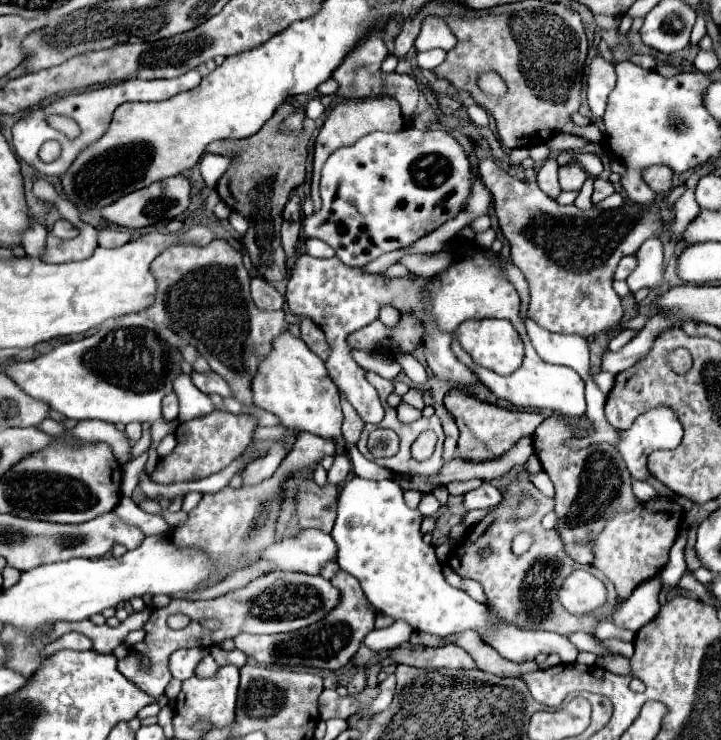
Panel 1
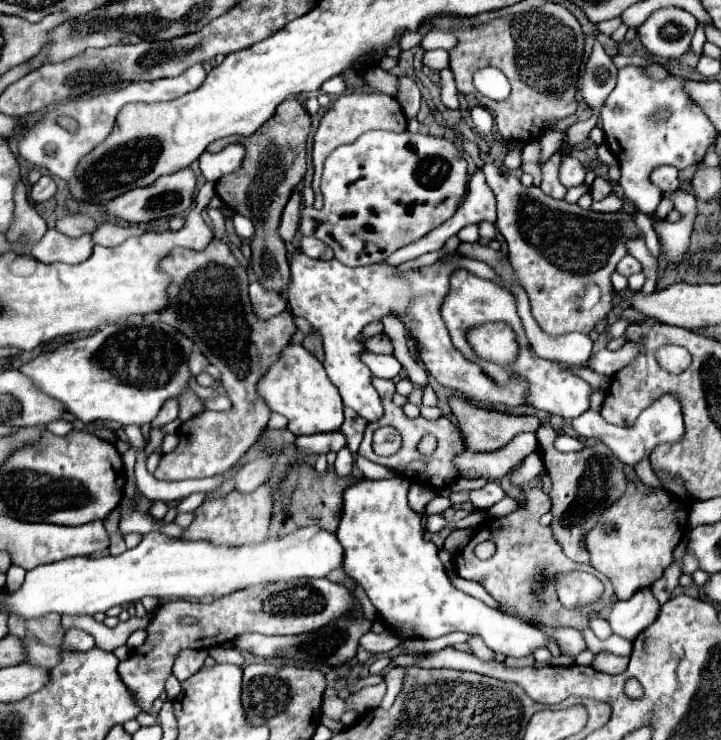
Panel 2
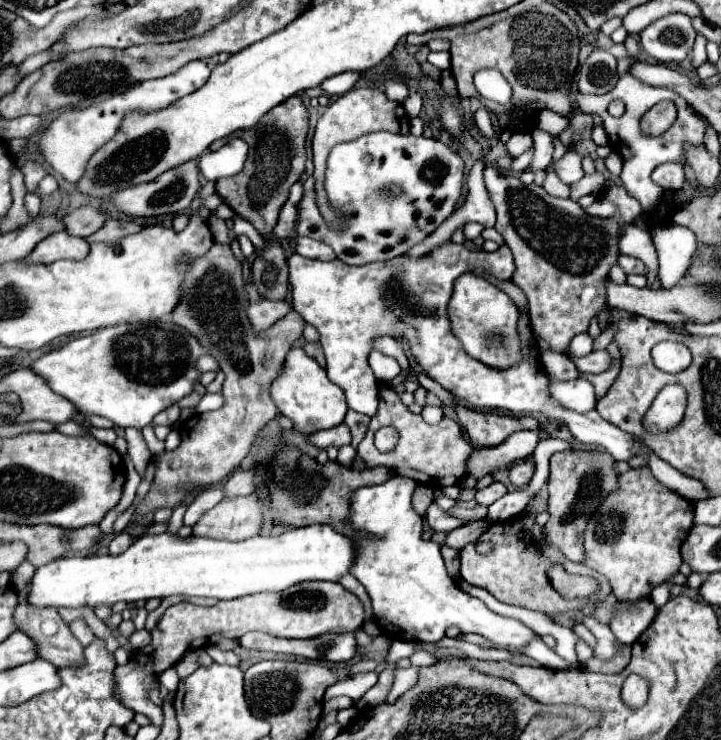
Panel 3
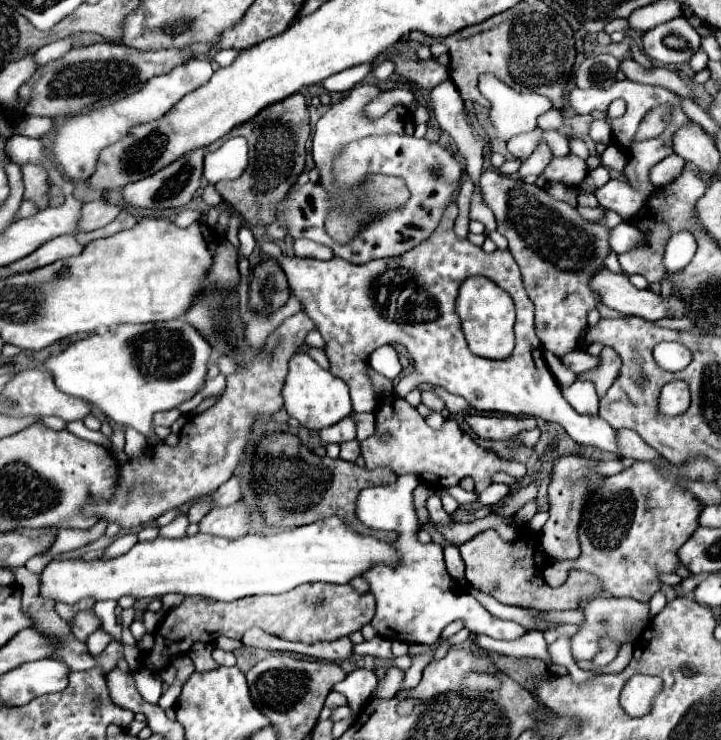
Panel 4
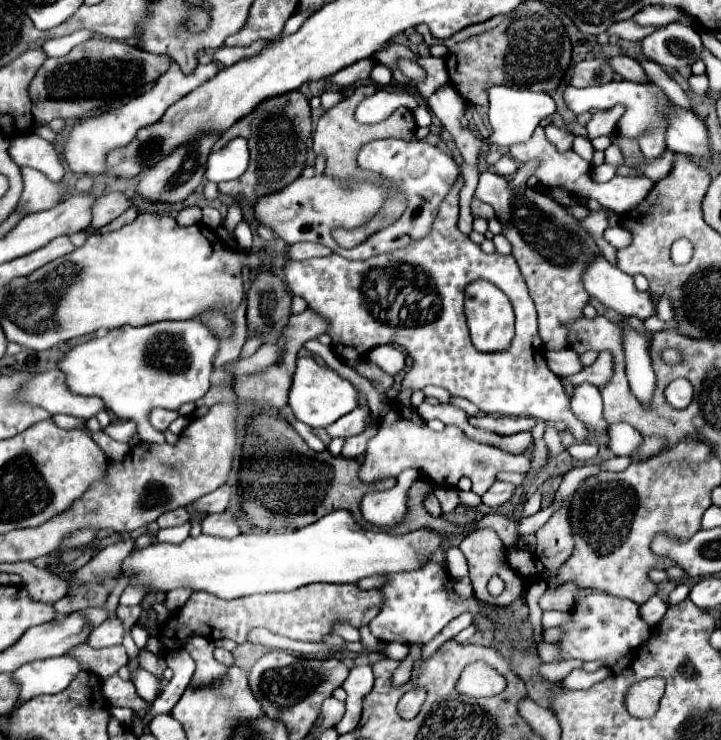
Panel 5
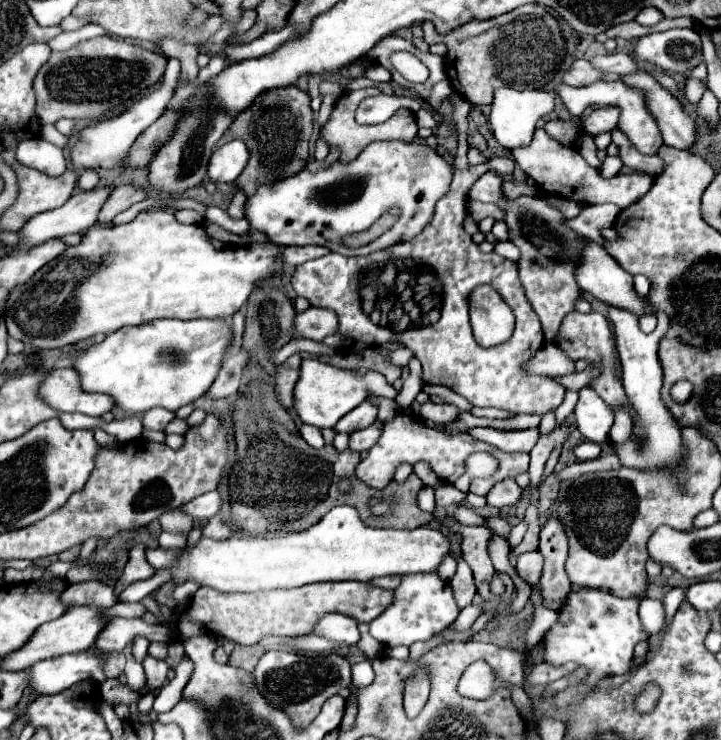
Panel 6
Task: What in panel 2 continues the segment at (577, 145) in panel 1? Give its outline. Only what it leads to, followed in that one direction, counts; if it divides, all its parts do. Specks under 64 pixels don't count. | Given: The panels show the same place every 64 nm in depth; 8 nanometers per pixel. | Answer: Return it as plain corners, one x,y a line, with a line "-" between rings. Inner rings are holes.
544,130
540,138
540,148
542,148
542,162
546,162
554,152
562,150
566,140
566,134
560,130

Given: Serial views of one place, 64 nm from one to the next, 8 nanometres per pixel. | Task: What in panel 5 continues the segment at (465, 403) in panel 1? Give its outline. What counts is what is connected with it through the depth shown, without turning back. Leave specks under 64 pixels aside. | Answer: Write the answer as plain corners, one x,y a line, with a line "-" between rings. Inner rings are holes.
470,416
468,422
474,428
482,428
500,436
512,436
520,432
528,432
534,428
534,418
512,418
512,416

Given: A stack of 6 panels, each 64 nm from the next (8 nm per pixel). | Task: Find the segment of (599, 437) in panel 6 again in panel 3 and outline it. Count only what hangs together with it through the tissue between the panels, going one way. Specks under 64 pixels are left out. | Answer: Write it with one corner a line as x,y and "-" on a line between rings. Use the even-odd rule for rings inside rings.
542,368
542,374
548,378
552,400
558,402
562,408
574,410
574,412
588,412
588,410
596,408
594,386
588,380
584,380
584,378
558,380
544,368

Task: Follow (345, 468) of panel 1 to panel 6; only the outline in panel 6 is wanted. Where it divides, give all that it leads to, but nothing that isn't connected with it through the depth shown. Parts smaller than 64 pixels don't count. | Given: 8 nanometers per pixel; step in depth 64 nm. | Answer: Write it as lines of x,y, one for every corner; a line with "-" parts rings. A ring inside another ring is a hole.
374,422
372,426
368,426
364,430
352,432
350,434
350,442
348,442
348,450
352,450
352,452
366,452
366,450
370,450
370,446
374,446
374,442
378,440
380,432
382,432
382,424
380,422

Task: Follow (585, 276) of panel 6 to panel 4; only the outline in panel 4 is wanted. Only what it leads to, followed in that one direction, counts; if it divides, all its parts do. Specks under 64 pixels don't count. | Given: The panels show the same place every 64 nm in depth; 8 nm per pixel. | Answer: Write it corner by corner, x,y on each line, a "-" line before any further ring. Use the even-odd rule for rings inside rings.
604,268
602,272
598,272
592,278
590,286
600,294
602,304
606,304
612,310
618,310
624,316
642,316
646,320
662,320
662,318
678,318
678,316
688,316
688,314
694,316
694,314
698,314
698,312
690,312
690,304
682,302
682,298
678,294
672,294
668,298
662,298
660,294
652,292
650,288
638,290
638,288
634,288
628,282
628,278
624,274
614,274
608,268

